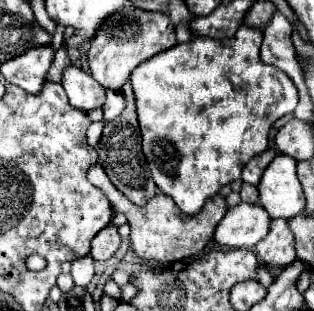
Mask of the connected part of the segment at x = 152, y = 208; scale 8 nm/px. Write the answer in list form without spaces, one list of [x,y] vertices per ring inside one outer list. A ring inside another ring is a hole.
[[[94,164],[88,170],[88,180],[106,194],[106,198],[110,200],[114,212],[122,212],[126,216],[126,220],[128,220],[128,224],[132,228],[132,232],[130,232],[130,246],[144,260],[156,260],[156,262],[170,264],[170,262],[192,258],[192,256],[200,254],[204,250],[204,246],[210,242],[216,224],[226,214],[226,204],[224,204],[224,198],[220,198],[220,196],[210,198],[198,214],[188,216],[188,214],[180,212],[180,208],[176,206],[176,202],[170,196],[162,194],[162,192],[156,194],[154,198],[150,198],[146,202],[146,206],[138,208],[122,192],[116,190],[116,186],[104,174],[104,170],[102,170],[100,164]]]

